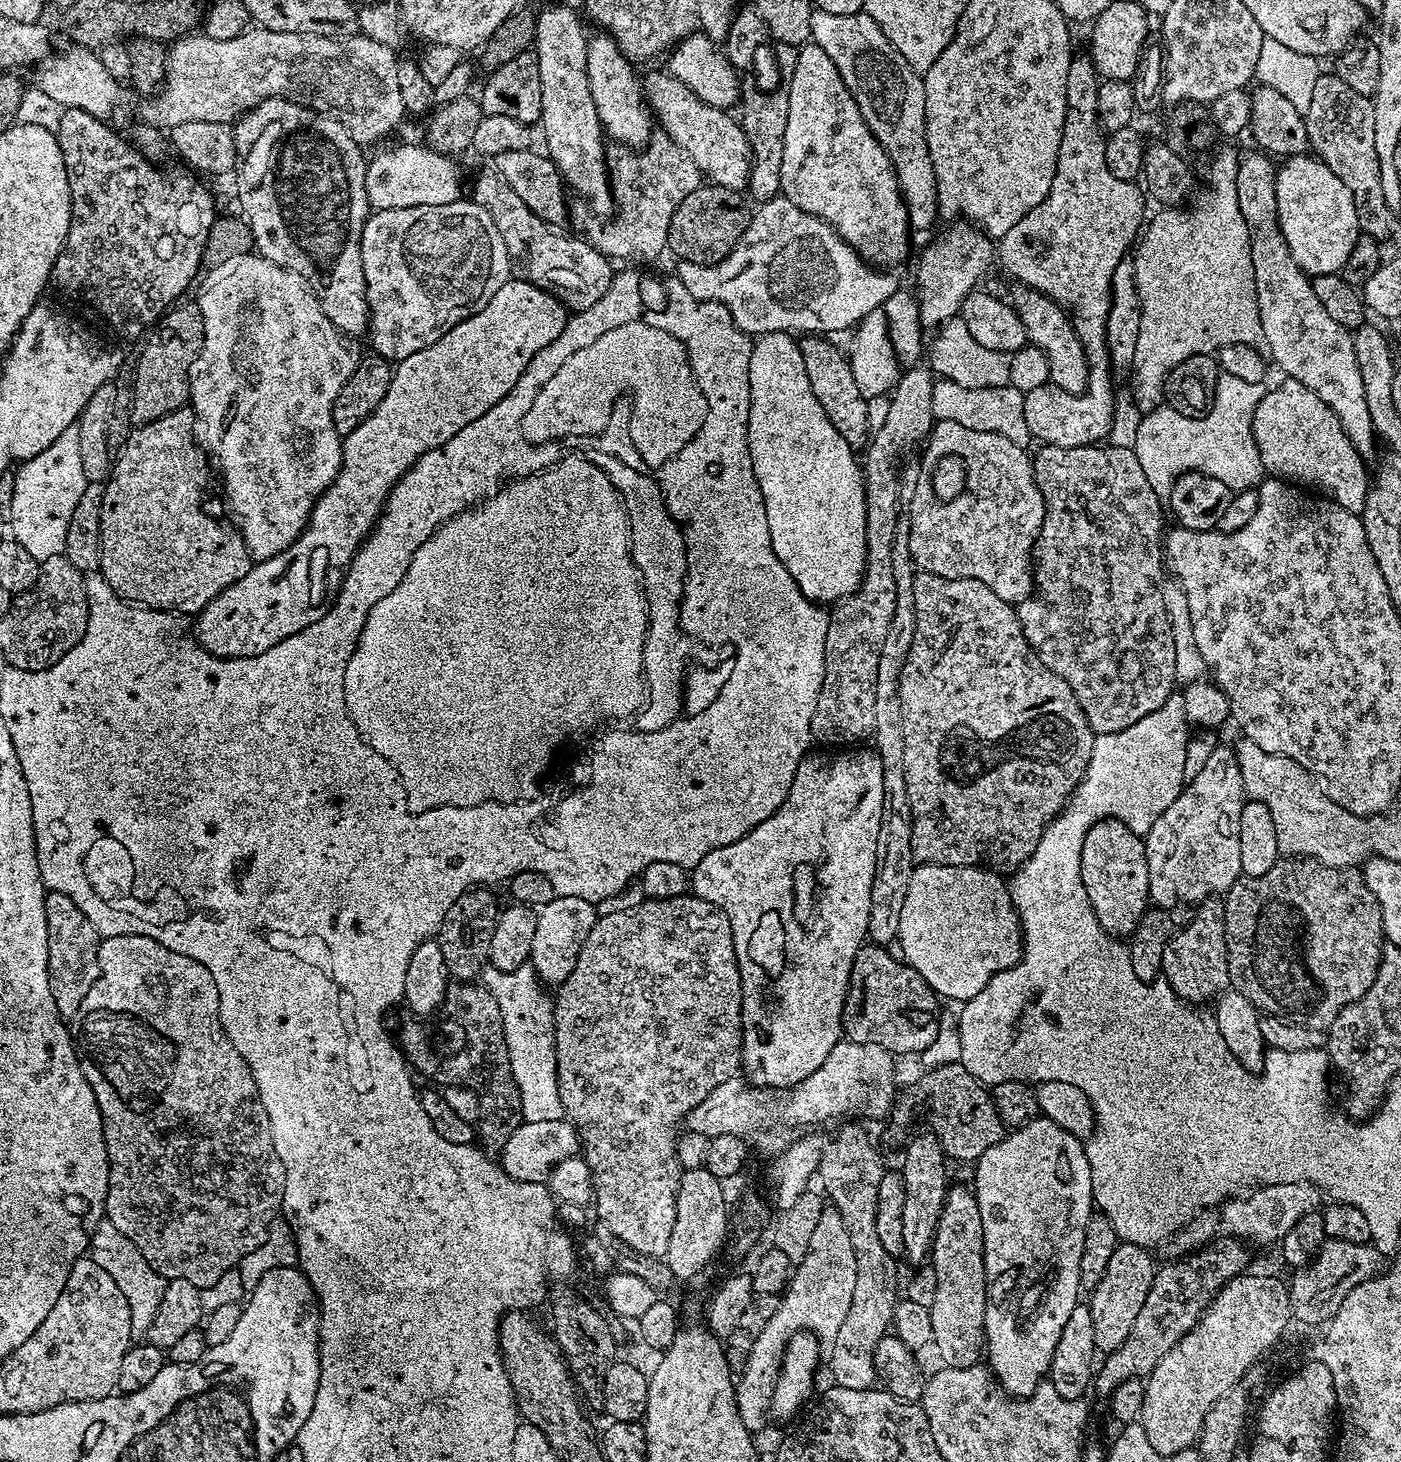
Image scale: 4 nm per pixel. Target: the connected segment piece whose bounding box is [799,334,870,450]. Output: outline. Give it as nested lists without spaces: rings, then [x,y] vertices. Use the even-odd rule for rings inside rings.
[[[808,334],[799,341],[802,350],[802,362],[806,366],[806,378],[810,378],[810,390],[814,390],[814,398],[818,398],[818,406],[826,410],[826,418],[830,418],[830,426],[846,438],[846,442],[854,450],[867,449],[870,439],[868,424],[869,401],[858,391],[854,382],[854,370],[851,359],[840,353],[839,348],[831,344],[831,339],[820,334]]]

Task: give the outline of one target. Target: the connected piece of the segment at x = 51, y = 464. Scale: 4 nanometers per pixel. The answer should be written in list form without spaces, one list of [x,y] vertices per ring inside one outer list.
[[[73,426],[62,430],[62,434],[58,434],[58,438],[54,438],[54,442],[46,446],[46,450],[42,450],[42,454],[23,461],[15,469],[17,472],[12,480],[12,501],[8,504],[8,512],[12,515],[10,536],[41,562],[64,555],[66,530],[70,530],[70,518],[74,518],[74,506],[78,506],[78,498],[82,498],[90,482],[82,466],[82,446],[78,443],[79,437],[79,427]]]

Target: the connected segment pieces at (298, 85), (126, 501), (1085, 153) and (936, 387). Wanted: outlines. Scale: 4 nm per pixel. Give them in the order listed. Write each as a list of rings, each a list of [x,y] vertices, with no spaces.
[[[259,26],[249,27],[234,38],[226,38],[219,40],[218,38],[210,38],[203,34],[193,34],[183,36],[176,40],[175,43],[167,49],[168,63],[167,76],[163,79],[163,85],[140,108],[139,118],[145,125],[152,125],[161,130],[171,130],[176,126],[181,126],[186,122],[218,122],[232,124],[239,121],[245,112],[250,112],[256,108],[264,100],[269,100],[275,96],[283,96],[285,100],[293,100],[295,104],[305,104],[307,108],[313,108],[315,112],[325,116],[332,117],[356,139],[356,143],[361,146],[369,146],[375,140],[383,138],[387,132],[392,132],[400,124],[400,119],[406,116],[406,109],[403,104],[404,91],[399,82],[399,70],[401,65],[396,62],[396,56],[392,53],[393,49],[387,44],[379,44],[376,40],[363,34],[353,34],[351,36],[315,36],[314,34],[290,34],[289,32],[275,32],[274,30],[266,30]]]
[[[185,406],[149,424],[135,425],[115,453],[102,498],[100,571],[107,584],[125,602],[162,612],[198,614],[210,601],[218,598],[222,590],[246,578],[253,566],[252,555],[239,531],[228,533],[200,501],[205,453],[202,448],[200,453],[196,436],[198,440],[196,414],[191,407]]]
[[[1077,55],[1070,62],[1067,102],[1050,194],[1020,219],[1018,226],[1010,226],[1007,234],[999,237],[998,264],[1013,281],[1044,292],[1056,301],[1072,317],[1084,351],[1095,354],[1108,348],[1112,279],[1120,259],[1133,251],[1145,227],[1146,196],[1139,187],[1135,188],[1133,181],[1114,178],[1106,166],[1106,133],[1096,113],[1098,73],[1087,55]]]
[[[936,378],[932,381],[930,410],[936,420],[958,422],[958,426],[966,426],[966,430],[1002,434],[1002,438],[1010,438],[1010,442],[1024,446],[1030,440],[1024,413],[1024,392],[1012,387],[967,388],[958,386],[958,382],[950,378]]]

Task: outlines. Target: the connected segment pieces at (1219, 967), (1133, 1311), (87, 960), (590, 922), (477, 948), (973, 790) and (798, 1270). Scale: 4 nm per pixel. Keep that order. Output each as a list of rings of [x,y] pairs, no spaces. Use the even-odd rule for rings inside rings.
[[[1209,898],[1203,901],[1202,906],[1197,907],[1195,912],[1196,917],[1166,942],[1166,950],[1162,950],[1160,970],[1163,979],[1168,981],[1168,985],[1180,1001],[1200,1006],[1196,1004],[1219,997],[1229,987],[1228,955],[1221,901]]]
[[[1117,1243],[1114,1255],[1106,1266],[1106,1274],[1102,1274],[1102,1282],[1091,1289],[1090,1307],[1094,1318],[1094,1346],[1097,1353],[1107,1354],[1118,1350],[1122,1342],[1130,1335],[1130,1329],[1142,1311],[1142,1302],[1146,1302],[1146,1294],[1150,1294],[1150,1282],[1154,1282],[1157,1265],[1152,1264],[1153,1253],[1136,1244]]]
[[[48,892],[44,901],[48,927],[50,990],[61,1016],[71,1018],[79,1013],[86,994],[90,994],[90,986],[94,986],[100,977],[98,954],[102,937],[90,918],[86,918],[86,914],[78,908],[74,898],[61,892]]]
[[[557,898],[539,909],[530,963],[545,985],[559,986],[576,968],[578,954],[597,922],[596,905],[582,898]]]
[[[469,890],[454,902],[454,906],[446,914],[444,924],[440,927],[438,939],[442,958],[446,958],[449,977],[458,979],[460,982],[472,982],[481,975],[485,967],[490,964],[492,955],[492,935],[496,929],[496,917],[498,907],[496,900],[488,890]]]
[[[917,571],[912,576],[914,582],[914,638],[910,650],[906,654],[906,662],[900,671],[900,705],[902,706],[902,734],[904,749],[904,781],[906,782],[906,798],[910,802],[912,815],[912,833],[910,846],[912,859],[917,865],[941,864],[942,866],[983,866],[989,870],[1015,870],[1028,860],[1036,849],[1036,843],[1044,833],[1044,820],[1056,812],[1056,804],[1071,796],[1076,785],[1084,776],[1092,753],[1094,733],[1086,722],[1086,714],[1082,714],[1082,706],[1078,706],[1078,698],[1074,698],[1074,690],[1066,686],[1058,674],[1054,674],[1036,657],[1036,652],[1028,645],[1024,631],[1020,625],[1017,609],[1008,604],[990,586],[977,580],[951,580],[938,574]]]
[[[831,1206],[821,1207],[817,1221],[814,1222],[814,1234],[810,1234],[810,1244],[806,1254],[795,1265],[791,1273],[791,1280],[779,1299],[778,1309],[770,1318],[762,1334],[753,1339],[744,1362],[744,1368],[738,1374],[735,1381],[736,1399],[740,1405],[740,1415],[744,1418],[744,1424],[750,1430],[755,1429],[755,1424],[760,1424],[769,1415],[770,1389],[773,1387],[773,1377],[768,1377],[760,1368],[779,1369],[781,1357],[784,1355],[785,1345],[791,1337],[807,1330],[820,1342],[830,1342],[838,1338],[838,1329],[842,1327],[842,1321],[850,1310],[850,1298],[854,1298],[854,1284],[858,1278],[858,1266],[854,1246],[850,1246],[850,1234],[846,1234],[846,1222],[842,1222],[842,1214]]]

